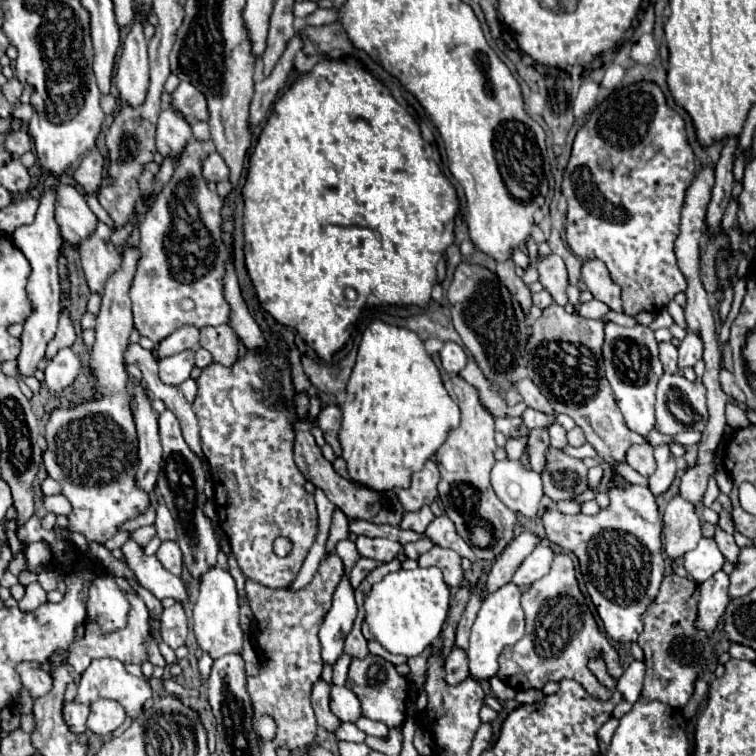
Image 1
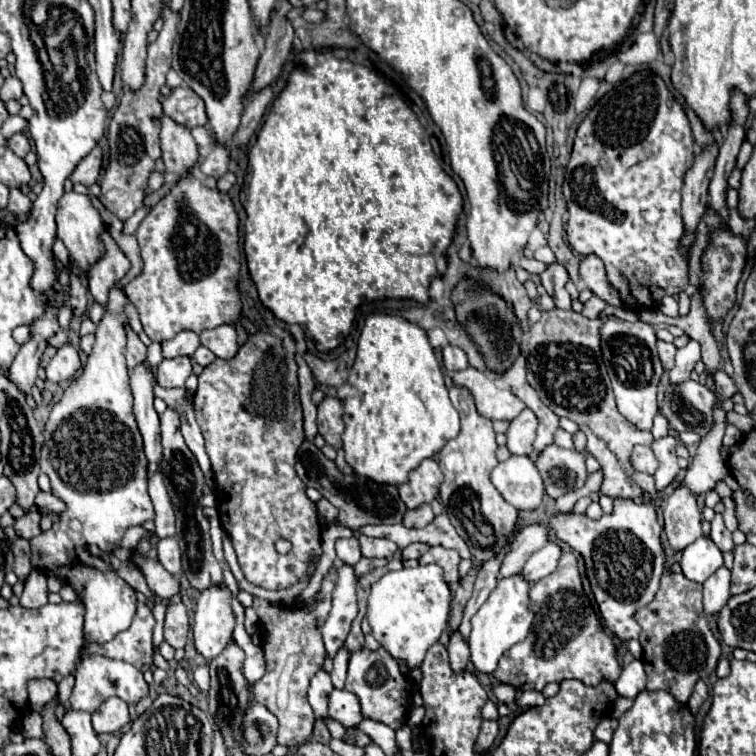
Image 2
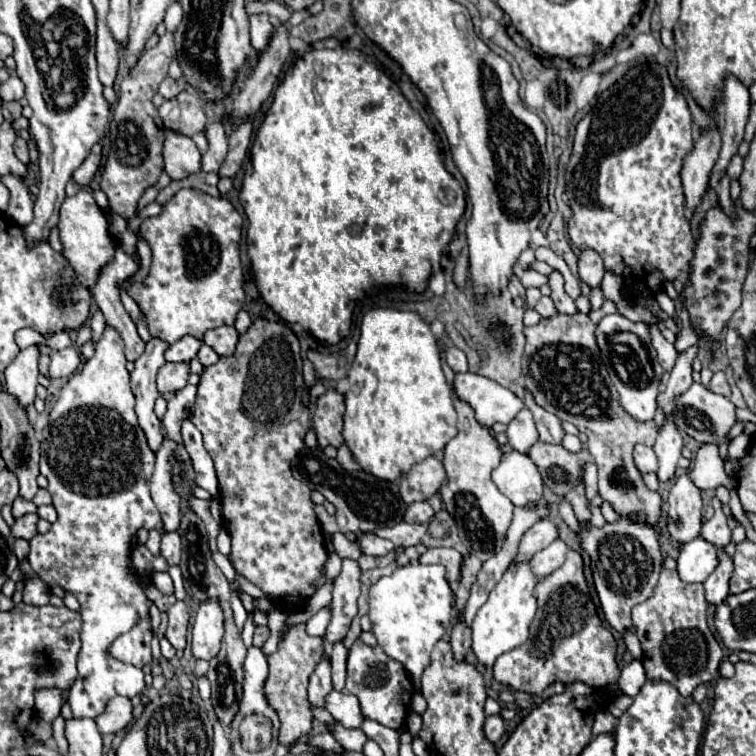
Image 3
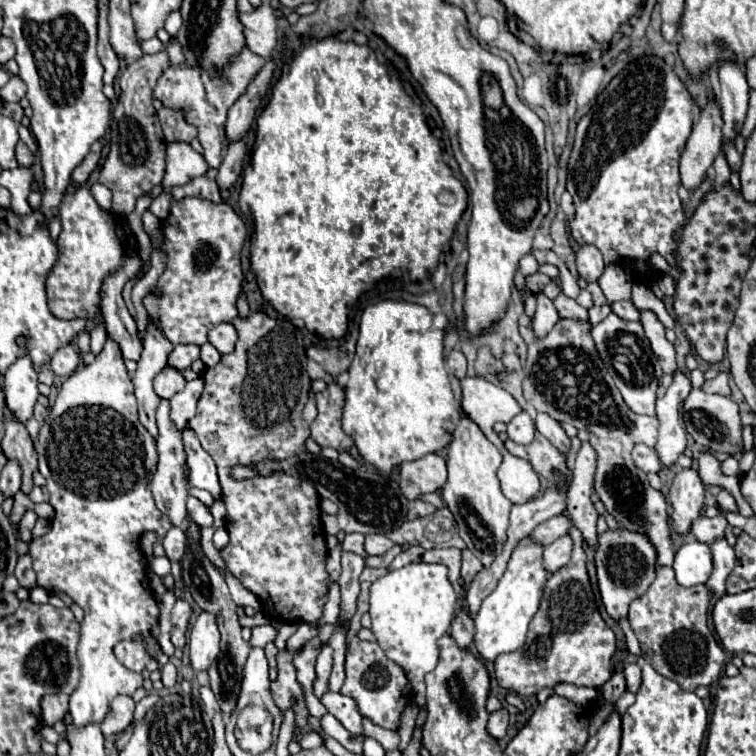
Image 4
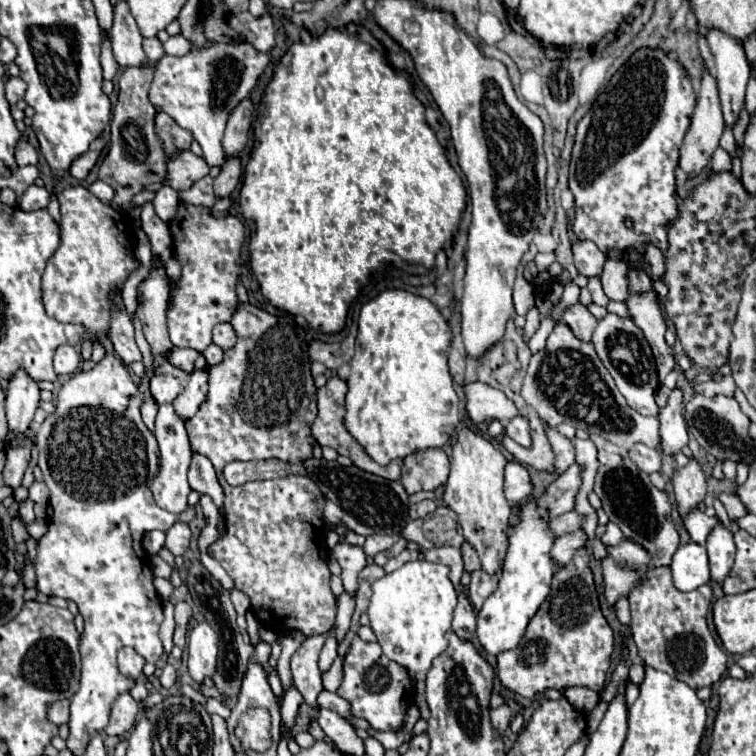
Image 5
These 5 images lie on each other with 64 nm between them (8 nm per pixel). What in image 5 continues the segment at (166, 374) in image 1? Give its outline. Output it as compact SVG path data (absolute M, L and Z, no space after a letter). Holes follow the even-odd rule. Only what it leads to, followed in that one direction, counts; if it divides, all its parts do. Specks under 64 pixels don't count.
M152 376L150 378L150 394L156 400L156 404L174 402L182 390L184 390L182 380L174 376Z

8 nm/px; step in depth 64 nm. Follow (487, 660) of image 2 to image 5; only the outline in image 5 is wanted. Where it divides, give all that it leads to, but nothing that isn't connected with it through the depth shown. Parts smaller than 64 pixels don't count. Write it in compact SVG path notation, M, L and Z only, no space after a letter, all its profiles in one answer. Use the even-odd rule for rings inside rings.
M534 494L514 508L518 514L518 524L506 528L508 550L498 588L492 596L488 596L482 610L478 612L478 640L482 648L494 656L520 644L530 618L550 594L550 582L556 572L556 562L550 558L550 548L554 546L556 534L550 528L548 510L538 504L538 496Z

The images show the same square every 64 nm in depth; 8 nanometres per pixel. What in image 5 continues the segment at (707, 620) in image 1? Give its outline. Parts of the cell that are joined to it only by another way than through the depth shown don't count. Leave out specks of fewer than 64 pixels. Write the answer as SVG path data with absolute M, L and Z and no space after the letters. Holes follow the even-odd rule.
M718 522L712 532L706 538L706 550L708 550L708 558L710 558L710 574L714 582L722 582L726 578L726 572L730 572L732 564L734 564L734 538L732 532Z

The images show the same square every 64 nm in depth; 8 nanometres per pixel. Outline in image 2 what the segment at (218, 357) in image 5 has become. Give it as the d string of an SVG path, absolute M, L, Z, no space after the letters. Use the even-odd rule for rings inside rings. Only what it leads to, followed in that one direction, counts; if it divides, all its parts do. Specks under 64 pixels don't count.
M200 346L200 348L196 350L196 354L194 354L194 360L196 360L200 366L208 366L208 364L212 364L212 362L216 360L216 356L214 356L214 352L210 352L206 346Z

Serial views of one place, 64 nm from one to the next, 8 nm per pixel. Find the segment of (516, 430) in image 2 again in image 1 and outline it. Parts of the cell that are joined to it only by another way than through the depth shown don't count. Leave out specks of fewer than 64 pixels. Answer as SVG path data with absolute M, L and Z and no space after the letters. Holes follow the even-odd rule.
M526 408L522 414L522 422L528 430L532 428L542 428L542 426L550 426L554 422L554 416L546 416L542 412L534 412L532 408ZM518 436L518 438L508 438L506 442L506 452L510 460L518 460L524 454L524 444L528 444L528 436Z

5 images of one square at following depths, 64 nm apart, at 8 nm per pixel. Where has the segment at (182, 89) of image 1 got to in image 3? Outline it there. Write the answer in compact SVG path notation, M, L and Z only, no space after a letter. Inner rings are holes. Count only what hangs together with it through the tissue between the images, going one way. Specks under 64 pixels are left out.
M192 90L182 92L178 100L164 102L158 112L164 128L176 134L194 136L206 128L206 114L202 110L202 102Z

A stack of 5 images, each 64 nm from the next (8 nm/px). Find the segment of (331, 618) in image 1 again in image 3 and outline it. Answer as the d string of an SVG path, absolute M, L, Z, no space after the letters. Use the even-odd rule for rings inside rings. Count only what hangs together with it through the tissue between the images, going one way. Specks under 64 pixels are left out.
M342 560L342 572L334 582L332 592L332 622L326 628L326 640L330 642L342 640L350 628L350 620L358 614L356 600L360 596L360 574L356 560Z

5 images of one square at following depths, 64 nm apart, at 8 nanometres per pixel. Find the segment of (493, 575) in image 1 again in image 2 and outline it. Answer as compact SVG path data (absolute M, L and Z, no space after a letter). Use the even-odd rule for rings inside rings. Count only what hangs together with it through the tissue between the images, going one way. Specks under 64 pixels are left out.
M530 524L526 526L514 540L514 548L510 550L510 556L506 556L506 560L502 562L500 568L500 578L506 576L514 576L516 572L520 572L526 564L526 560L540 548L544 548L550 540L550 532L548 526L544 524Z

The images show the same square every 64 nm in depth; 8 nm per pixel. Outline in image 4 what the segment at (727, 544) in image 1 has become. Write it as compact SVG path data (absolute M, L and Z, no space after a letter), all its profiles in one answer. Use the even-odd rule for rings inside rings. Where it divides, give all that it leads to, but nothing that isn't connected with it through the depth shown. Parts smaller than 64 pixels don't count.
M722 514L714 516L714 518L706 518L706 516L698 516L696 522L692 522L690 532L698 542L710 544L710 540L714 540L714 536L724 536L728 522Z

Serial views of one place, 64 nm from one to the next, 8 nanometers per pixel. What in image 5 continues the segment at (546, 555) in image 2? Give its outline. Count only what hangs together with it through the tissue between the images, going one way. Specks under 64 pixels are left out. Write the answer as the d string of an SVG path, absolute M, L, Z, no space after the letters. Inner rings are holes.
M578 530L578 532L572 532L572 534L566 534L566 536L560 536L556 542L554 542L554 548L550 552L550 556L554 556L554 562L558 566L564 566L572 560L574 552L582 546L588 544L588 536L584 530Z

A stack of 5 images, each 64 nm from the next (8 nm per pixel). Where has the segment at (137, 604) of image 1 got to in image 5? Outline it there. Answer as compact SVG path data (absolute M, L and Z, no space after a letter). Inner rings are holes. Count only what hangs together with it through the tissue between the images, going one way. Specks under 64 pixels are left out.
M122 648L122 652L118 652L118 668L130 680L140 678L144 664L146 660L142 660L142 656L134 652L134 648Z

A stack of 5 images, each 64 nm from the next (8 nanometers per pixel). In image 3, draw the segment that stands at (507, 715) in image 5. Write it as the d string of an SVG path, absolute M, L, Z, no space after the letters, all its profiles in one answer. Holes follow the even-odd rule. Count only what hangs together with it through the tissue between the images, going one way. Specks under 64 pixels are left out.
M500 714L488 716L486 724L484 724L484 734L490 742L496 742L504 734L504 718Z

